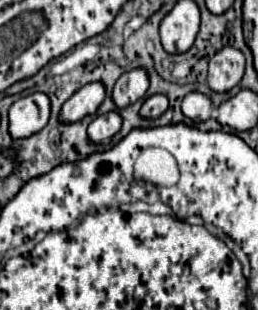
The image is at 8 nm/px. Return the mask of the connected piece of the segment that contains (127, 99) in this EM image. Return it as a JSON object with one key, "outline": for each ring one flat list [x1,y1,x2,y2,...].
{"outline":[[133,68,117,80,117,84,113,88,113,100,115,100,117,108,125,108,125,106,137,102,139,98,143,98,147,88,149,88,147,70,145,68]]}

